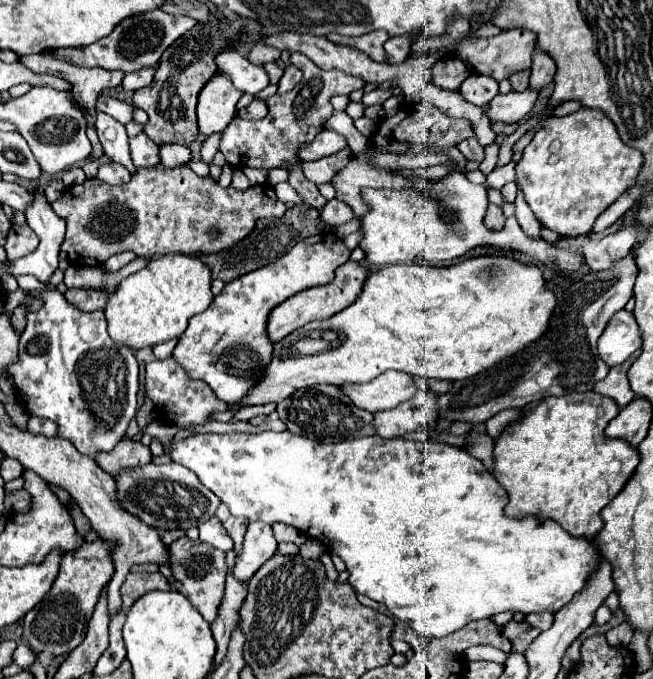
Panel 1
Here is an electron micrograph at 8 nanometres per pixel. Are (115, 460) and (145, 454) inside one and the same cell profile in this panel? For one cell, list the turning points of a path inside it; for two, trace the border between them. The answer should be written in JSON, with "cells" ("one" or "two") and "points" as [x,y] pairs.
{"cells":"one","points":[[130,455]]}

